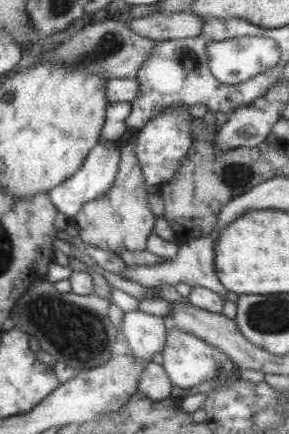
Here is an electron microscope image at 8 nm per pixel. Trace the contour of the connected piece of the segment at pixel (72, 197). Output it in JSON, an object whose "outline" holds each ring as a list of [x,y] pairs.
{"outline":[[[100,140],[97,142],[87,153],[86,160],[81,163],[81,167],[77,171],[68,176],[61,184],[46,192],[55,210],[67,218],[74,217],[79,212],[80,205],[106,194],[107,188],[111,188],[117,172],[120,147],[121,144],[115,143],[115,141]]]}

